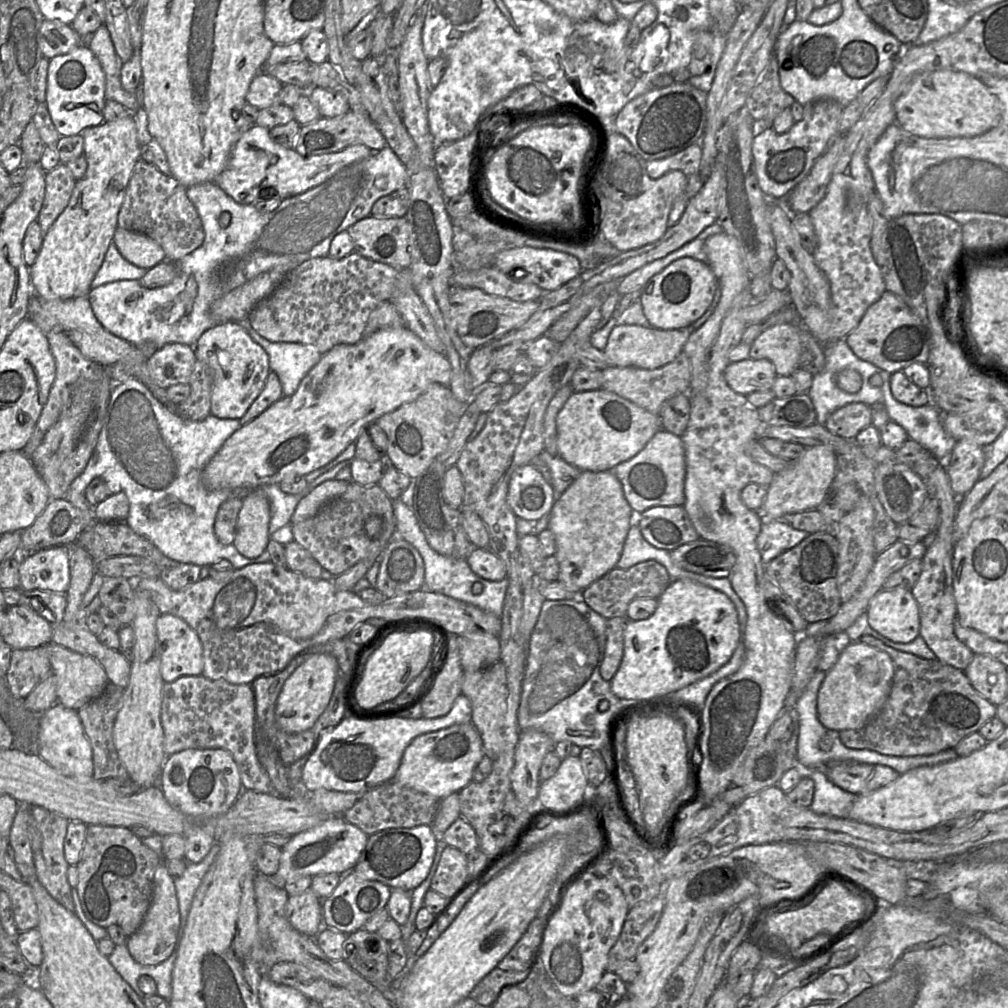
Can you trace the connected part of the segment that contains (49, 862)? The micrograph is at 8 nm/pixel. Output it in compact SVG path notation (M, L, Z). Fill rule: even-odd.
M31 806L31 813L42 835L41 848L33 852L36 876L42 886L59 904L68 911L75 913L75 906L71 895L72 887L67 879L69 864L64 856L64 840L69 820L41 806Z

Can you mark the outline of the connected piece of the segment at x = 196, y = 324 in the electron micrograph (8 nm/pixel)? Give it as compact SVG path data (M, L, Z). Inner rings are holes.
M386 146L367 158L343 167L324 183L282 200L274 211L268 213L260 213L254 204L238 204L214 182L190 186L186 193L201 219L204 241L199 248L176 262L178 274L173 282L160 288L143 287L140 280L149 270L127 261L112 241L91 283L92 289L88 294L90 306L108 332L134 346L153 345L156 349L171 343L194 346L202 333L216 324L211 317L210 307L217 298L276 267L286 267L291 271L312 258L327 256L330 244L338 233L371 215L373 204L379 198L405 187L408 177L406 167ZM225 212L231 215L231 221L223 228L219 224L219 217Z

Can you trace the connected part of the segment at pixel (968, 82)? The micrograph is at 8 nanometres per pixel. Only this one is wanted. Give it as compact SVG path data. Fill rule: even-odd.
M937 70L917 76L895 103L895 122L923 138L974 137L997 126L1002 107L985 84L970 74Z

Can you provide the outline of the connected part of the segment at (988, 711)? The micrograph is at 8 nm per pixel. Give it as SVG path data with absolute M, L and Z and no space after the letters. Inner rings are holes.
M863 635L860 641L886 652L894 665L894 676L889 697L882 709L862 728L839 732L842 743L851 749L869 749L889 756L928 756L954 747L966 736L996 715L996 707L970 683L962 670L914 654L896 650L871 635Z

